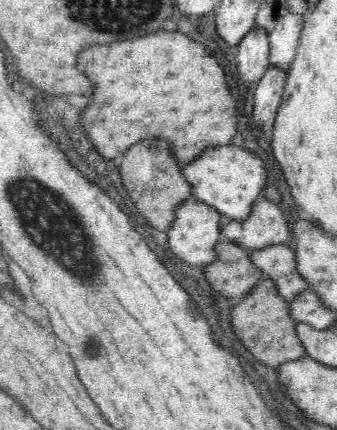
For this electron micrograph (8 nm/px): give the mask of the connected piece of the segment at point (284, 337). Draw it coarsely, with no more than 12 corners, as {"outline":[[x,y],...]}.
{"outline":[[270,279],[234,301],[230,324],[270,368],[306,355]]}

